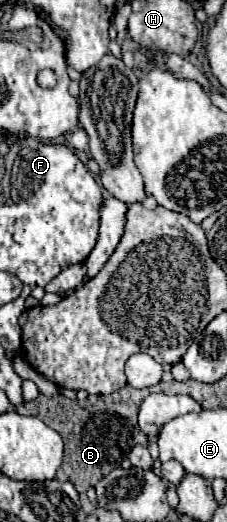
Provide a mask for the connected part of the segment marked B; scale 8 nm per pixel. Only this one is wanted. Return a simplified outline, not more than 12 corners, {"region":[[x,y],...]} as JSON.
{"region":[[145,389],[39,395],[19,413],[61,435],[57,479],[79,493],[121,467]]}

